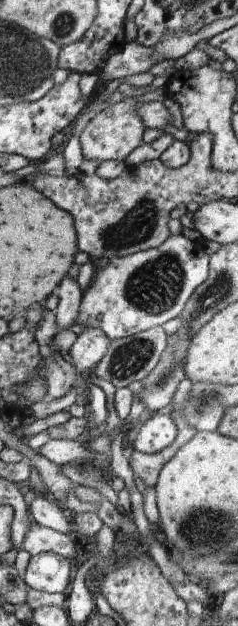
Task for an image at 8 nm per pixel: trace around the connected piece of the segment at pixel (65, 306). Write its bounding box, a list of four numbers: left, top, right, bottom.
[54,274,83,332]

